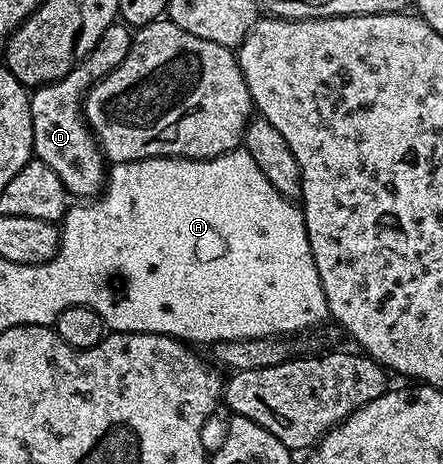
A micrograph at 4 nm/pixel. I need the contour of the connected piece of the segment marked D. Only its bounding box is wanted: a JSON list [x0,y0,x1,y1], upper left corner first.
[30,24,132,200]

